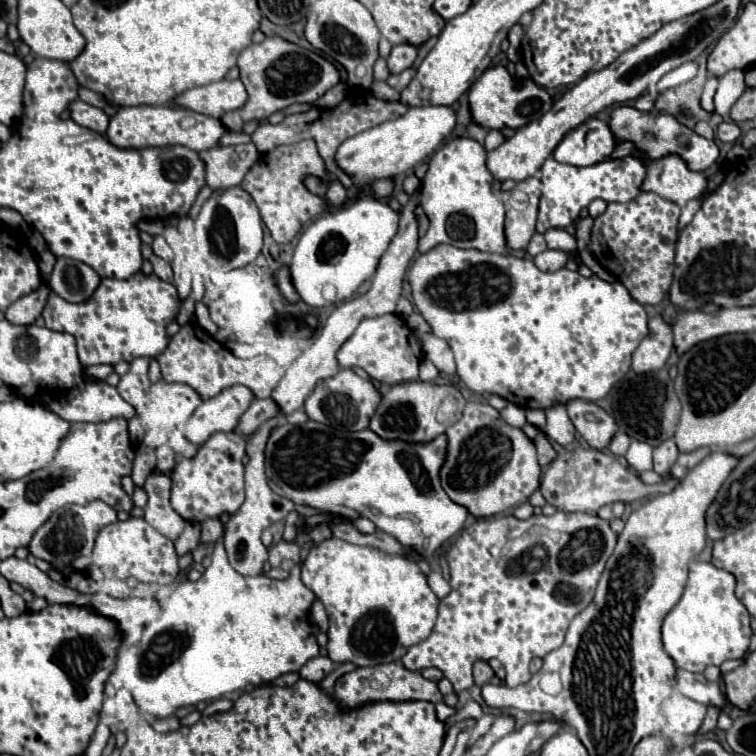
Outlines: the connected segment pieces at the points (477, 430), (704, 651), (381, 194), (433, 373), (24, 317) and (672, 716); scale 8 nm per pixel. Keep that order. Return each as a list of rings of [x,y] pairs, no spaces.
[[[467,402],[463,416],[449,426],[447,456],[439,470],[445,494],[475,518],[491,518],[521,502],[539,488],[539,462],[533,442],[519,430],[505,424],[495,408],[481,402]]]
[[[693,560],[689,580],[677,606],[663,620],[663,646],[677,668],[703,672],[707,666],[721,666],[725,660],[739,660],[749,650],[751,616],[735,596],[735,576],[711,562]]]
[[[381,180],[381,182],[373,182],[371,184],[371,190],[373,190],[373,196],[377,200],[387,200],[391,190],[393,190],[393,182],[391,180]]]
[[[421,362],[421,366],[419,366],[419,378],[425,380],[425,382],[431,382],[431,380],[439,378],[439,370],[431,362]]]
[[[43,284],[39,290],[35,290],[33,294],[27,294],[23,298],[19,298],[17,302],[13,302],[7,310],[5,310],[5,318],[11,322],[11,324],[33,324],[43,306],[45,306],[45,300],[47,300],[47,294],[49,294],[49,288]]]
[[[675,692],[663,706],[663,712],[667,716],[667,728],[671,732],[681,732],[681,734],[697,734],[707,706],[701,702],[695,702],[691,698],[685,698],[683,694]]]

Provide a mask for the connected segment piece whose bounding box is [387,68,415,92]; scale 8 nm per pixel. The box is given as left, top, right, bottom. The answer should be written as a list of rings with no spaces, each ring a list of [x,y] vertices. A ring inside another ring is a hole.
[[[409,68],[409,70],[403,70],[401,74],[391,74],[391,76],[387,78],[387,84],[401,92],[401,90],[405,90],[405,88],[409,86],[409,82],[411,82],[411,78],[413,78],[413,76],[415,76],[415,70],[413,70],[413,68]]]

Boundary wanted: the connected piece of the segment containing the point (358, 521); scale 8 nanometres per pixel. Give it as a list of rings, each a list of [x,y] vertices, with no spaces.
[[[359,516],[359,518],[353,518],[351,524],[353,524],[361,534],[373,534],[373,532],[377,530],[377,526],[375,526],[369,518],[361,518],[361,516]]]

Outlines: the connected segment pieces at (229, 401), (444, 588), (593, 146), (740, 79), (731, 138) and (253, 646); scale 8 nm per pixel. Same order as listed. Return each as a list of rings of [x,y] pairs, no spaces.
[[[241,384],[225,388],[215,398],[203,400],[185,424],[185,438],[201,446],[215,432],[233,432],[253,400],[255,394]]]
[[[429,572],[427,574],[427,580],[429,580],[429,586],[431,586],[431,590],[439,596],[439,598],[443,598],[443,596],[447,596],[449,592],[451,592],[451,586],[449,586],[449,582],[441,576],[441,572]]]
[[[589,118],[571,130],[555,148],[553,158],[571,166],[593,166],[611,156],[615,136],[605,120]]]
[[[729,70],[721,80],[715,94],[715,112],[723,118],[729,116],[729,110],[737,102],[737,98],[745,92],[745,74],[741,70]]]
[[[723,122],[717,128],[717,138],[721,142],[737,142],[739,136],[741,136],[741,132],[739,132],[739,126],[735,122]]]
[[[219,538],[215,542],[215,548],[213,548],[213,560],[211,560],[211,566],[203,572],[203,576],[197,580],[197,582],[181,582],[175,592],[169,596],[169,600],[163,602],[163,608],[161,608],[161,616],[151,622],[149,626],[145,626],[143,630],[143,636],[139,640],[139,644],[135,646],[123,646],[123,640],[119,648],[119,652],[116,660],[116,669],[109,677],[108,683],[113,684],[118,689],[118,680],[123,683],[123,686],[133,694],[137,706],[141,712],[147,712],[147,714],[153,714],[155,718],[167,718],[171,714],[175,714],[177,708],[183,708],[183,706],[193,706],[197,702],[213,702],[225,694],[231,694],[231,692],[237,692],[237,690],[243,690],[247,684],[263,684],[263,682],[271,682],[275,678],[279,678],[281,674],[287,674],[287,672],[299,672],[301,666],[315,658],[319,654],[319,644],[315,640],[315,630],[313,630],[313,624],[311,624],[311,606],[315,602],[315,594],[301,582],[299,578],[299,566],[295,566],[293,570],[289,570],[289,576],[283,578],[283,580],[273,580],[265,574],[259,574],[259,576],[241,576],[237,574],[229,562],[227,562],[227,554],[225,554],[225,546],[223,546],[223,538]]]

